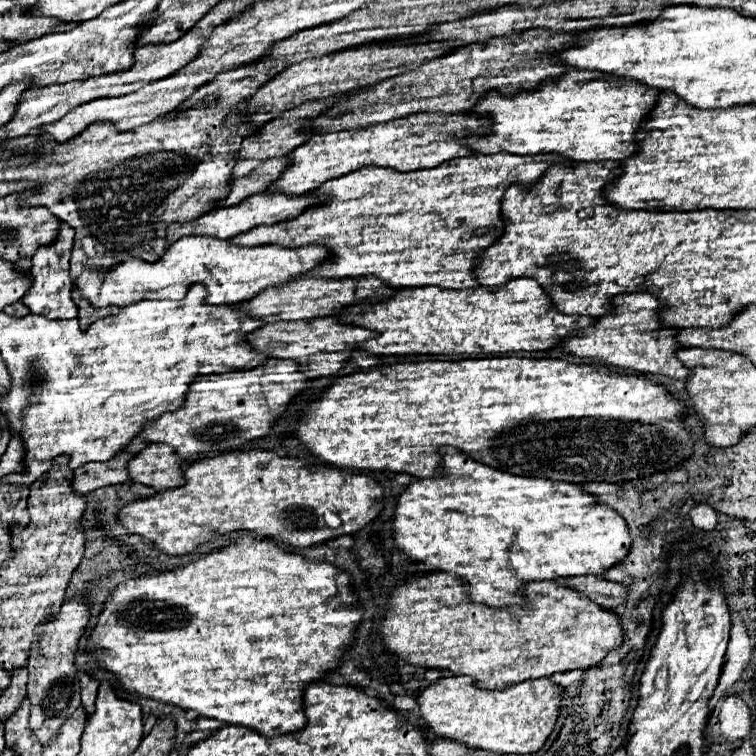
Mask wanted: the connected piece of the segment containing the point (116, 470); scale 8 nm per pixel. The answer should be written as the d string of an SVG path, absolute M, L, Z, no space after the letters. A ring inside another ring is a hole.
M131 453L115 455L109 461L101 463L85 463L73 473L73 491L77 495L85 495L89 491L95 491L105 485L117 485L127 483L129 475L125 471L125 463L131 459Z

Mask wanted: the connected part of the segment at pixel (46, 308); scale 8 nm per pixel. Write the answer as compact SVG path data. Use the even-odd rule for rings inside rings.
M59 223L59 233L53 243L41 245L35 255L33 255L33 267L31 267L31 277L33 283L23 297L23 303L31 309L35 315L43 315L47 319L71 319L77 317L77 305L73 303L73 281L69 275L69 257L71 257L71 247L73 247L73 235L75 231L67 223Z

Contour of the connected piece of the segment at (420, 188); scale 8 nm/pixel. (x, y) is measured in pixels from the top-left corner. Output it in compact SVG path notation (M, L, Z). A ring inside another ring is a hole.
M495 153L495 155L465 155L455 161L443 163L433 169L417 169L417 171L393 171L383 167L361 167L349 175L341 175L337 179L325 181L309 195L325 197L323 203L307 207L301 215L287 219L285 223L277 223L273 227L253 227L253 231L241 233L229 239L241 247L255 245L279 245L279 247L303 247L303 245L323 245L329 251L329 257L307 271L303 277L325 277L325 279L359 279L359 277L377 277L389 287L445 287L445 289L471 289L479 283L469 275L469 263L473 263L473 255L487 247L497 239L497 231L501 231L499 219L499 203L505 187L517 179L517 183L533 183L541 169L549 167L549 163L569 163L557 155L511 155L511 153Z

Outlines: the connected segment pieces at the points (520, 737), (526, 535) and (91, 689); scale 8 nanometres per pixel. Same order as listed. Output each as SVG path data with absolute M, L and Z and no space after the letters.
M441 677L421 693L417 705L425 729L443 739L459 741L471 749L499 755L535 753L555 727L563 689L551 679L533 679L503 689L479 689L469 677Z
M441 447L441 473L431 479L417 479L411 481L405 491L399 495L397 505L395 505L395 515L393 515L393 541L395 545L413 561L425 563L435 567L437 571L445 571L451 575L457 575L467 587L469 587L469 601L471 603L485 603L491 607L505 607L505 605L517 605L523 603L519 595L519 587L525 581L543 581L543 579L557 579L557 577L571 577L571 575L601 575L601 571L617 565L623 561L623 557L629 551L631 545L631 535L627 531L627 523L617 515L613 509L607 505L599 505L595 497L585 493L581 485L575 483L561 483L561 481L551 481L551 479L539 479L539 477L517 477L505 471L491 469L487 465L481 465L467 455L461 455L455 447Z
M89 679L89 681L83 685L83 689L81 689L81 705L83 705L87 717L91 717L93 711L95 711L95 695L97 695L97 687L99 687L99 683L95 683L93 679Z

